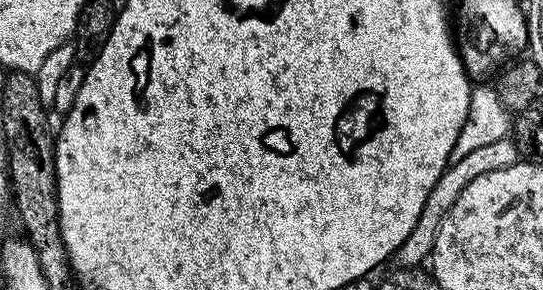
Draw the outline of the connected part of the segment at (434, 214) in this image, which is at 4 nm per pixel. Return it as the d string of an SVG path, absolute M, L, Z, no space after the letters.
M511 138L489 142L489 146L481 146L469 154L465 154L465 158L451 160L447 169L441 174L437 186L433 186L429 198L425 198L425 206L421 210L421 218L417 222L417 226L413 226L409 238L405 238L405 242L399 247L398 263L403 266L422 265L431 255L437 238L437 230L441 230L441 222L449 214L453 202L457 202L457 198L461 198L461 190L465 190L465 186L469 186L469 182L473 182L473 178L481 178L481 174L493 174L493 170L505 170L509 166L520 163L520 160L515 141Z

